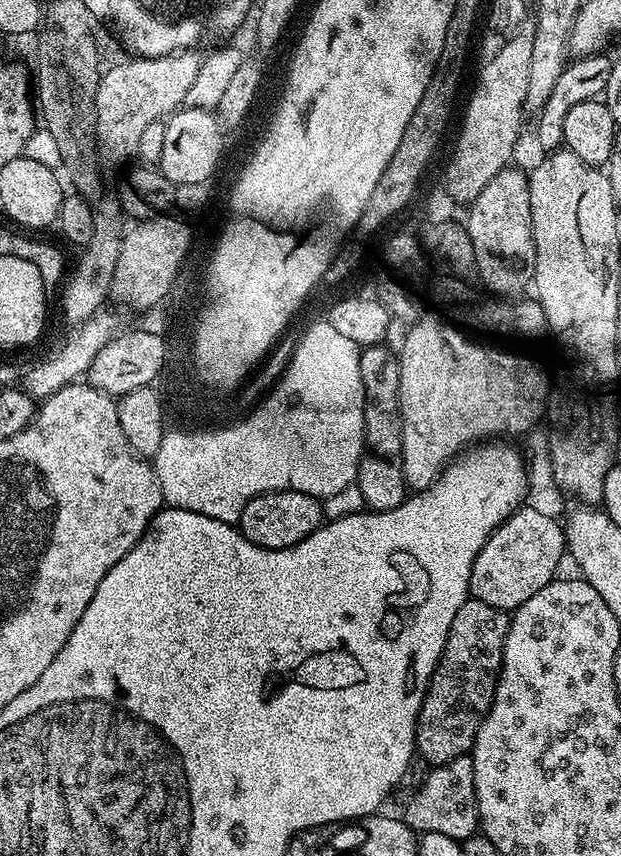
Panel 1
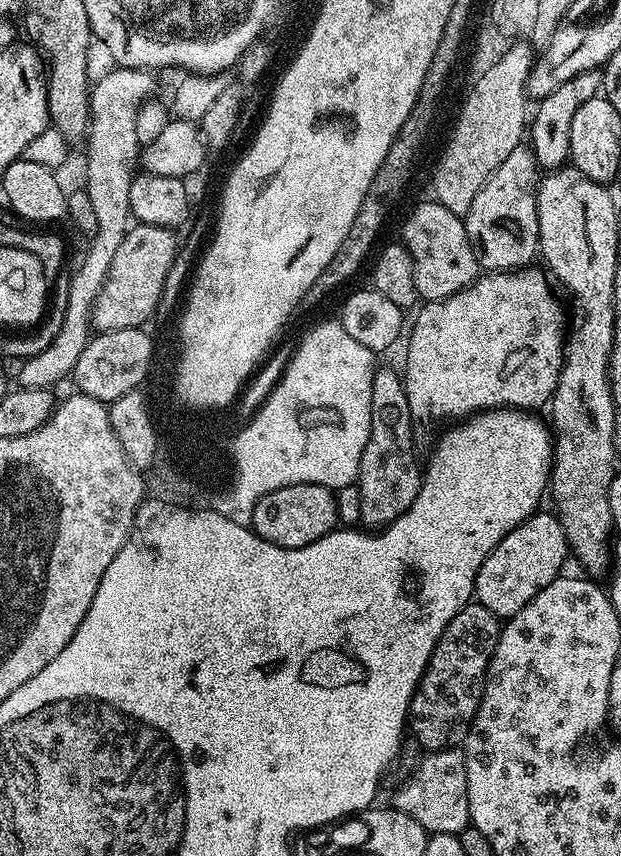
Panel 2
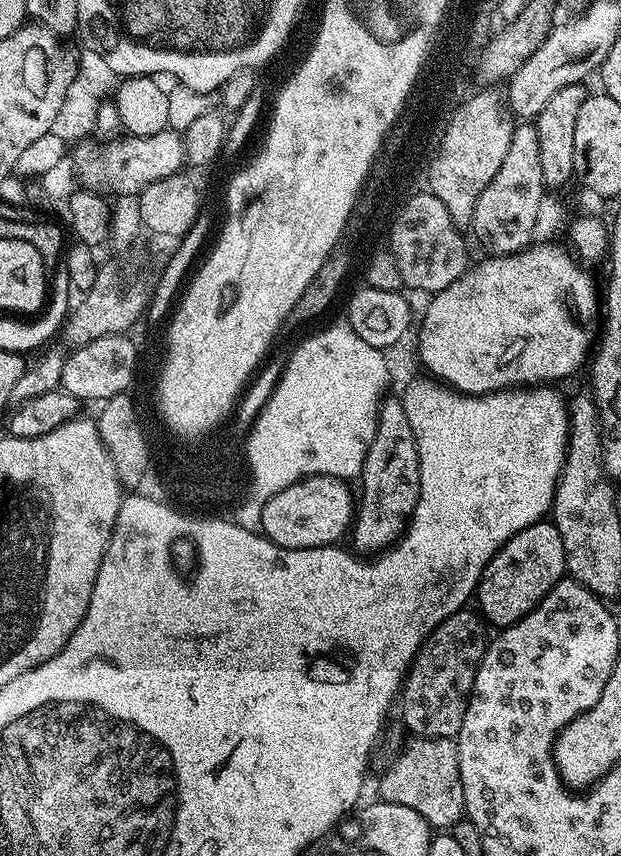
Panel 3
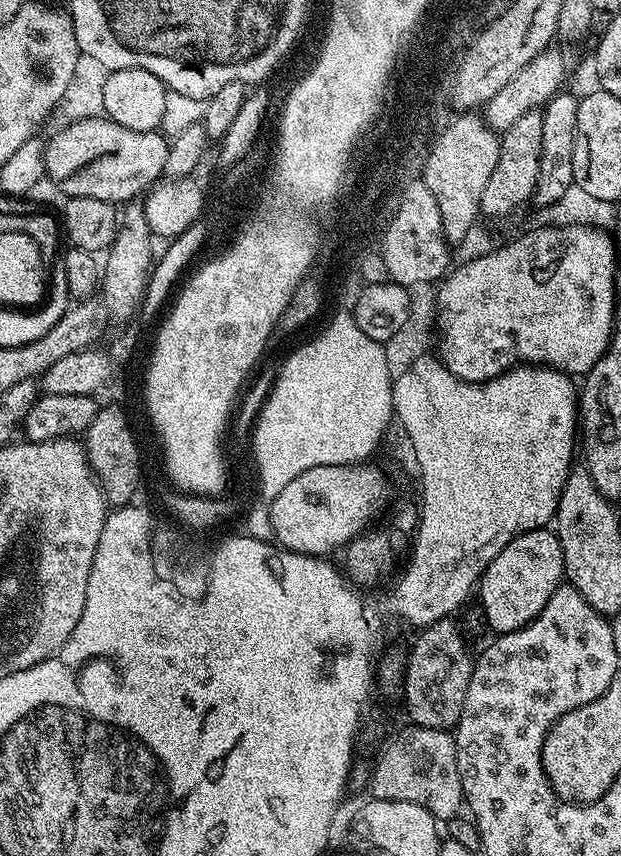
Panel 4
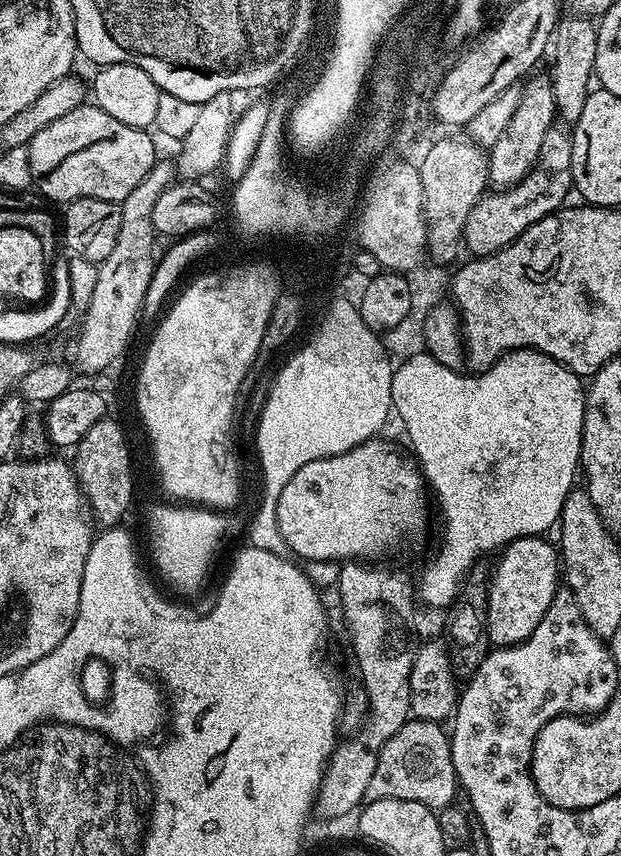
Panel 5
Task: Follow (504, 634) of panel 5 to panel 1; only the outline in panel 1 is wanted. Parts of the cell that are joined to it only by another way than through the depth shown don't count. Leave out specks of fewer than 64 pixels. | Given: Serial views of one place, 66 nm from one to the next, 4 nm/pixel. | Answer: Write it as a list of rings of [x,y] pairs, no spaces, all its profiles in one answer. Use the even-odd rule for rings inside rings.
[[[521,506],[492,531],[478,558],[474,558],[468,579],[471,599],[505,610],[520,608],[526,598],[557,579],[556,567],[565,556],[565,525],[540,508]]]

